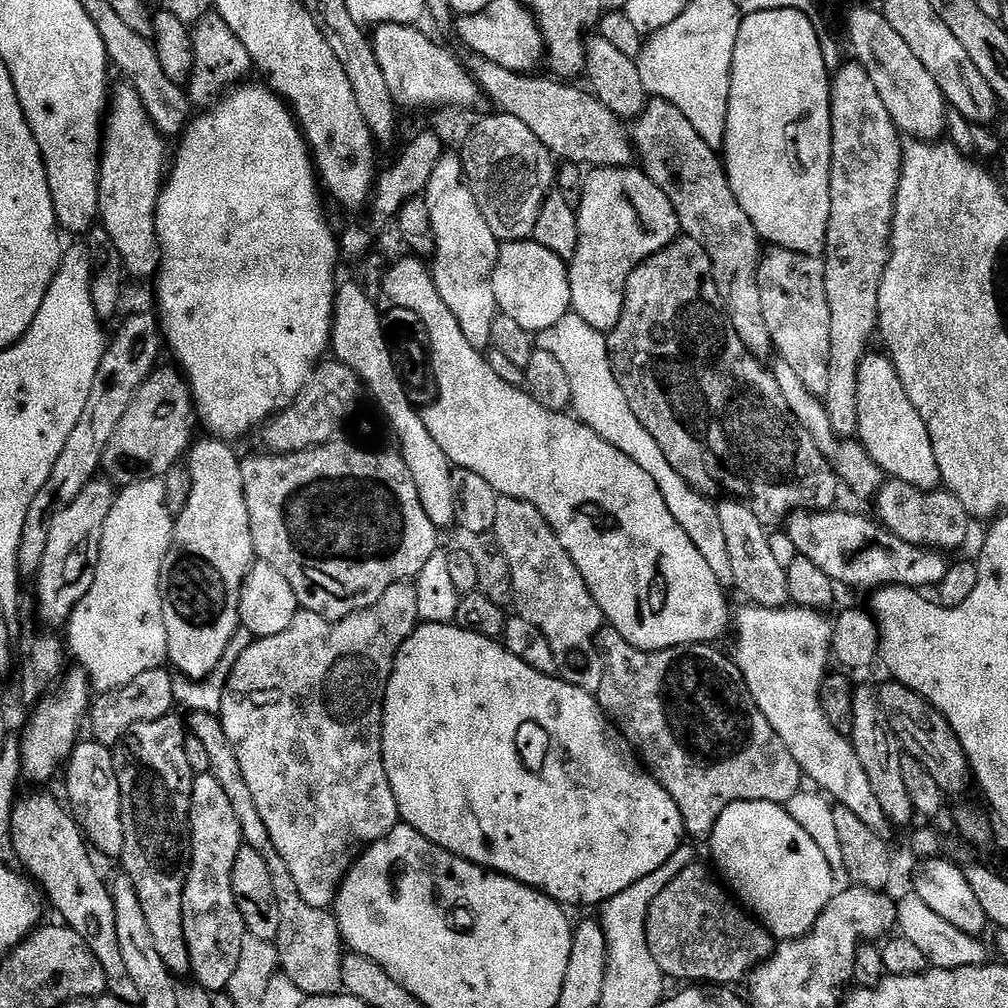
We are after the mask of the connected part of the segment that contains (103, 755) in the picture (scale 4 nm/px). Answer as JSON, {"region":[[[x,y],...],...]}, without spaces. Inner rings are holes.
{"region":[[[91,738],[84,739],[77,743],[66,761],[66,771],[63,776],[65,775],[64,788],[68,791],[67,803],[87,843],[93,849],[100,849],[105,854],[116,854],[119,853],[120,843],[124,840],[124,831],[120,817],[120,791],[112,761],[112,748],[106,744],[99,744],[97,740]]]}

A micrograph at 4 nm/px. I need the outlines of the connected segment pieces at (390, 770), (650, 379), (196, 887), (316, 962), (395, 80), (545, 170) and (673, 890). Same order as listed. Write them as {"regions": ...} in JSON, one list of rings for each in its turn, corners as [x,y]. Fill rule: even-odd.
{"regions":[[[[421,623],[396,651],[392,673],[388,675],[388,683],[384,686],[384,713],[378,735],[386,778],[390,782],[390,790],[394,790],[394,802],[403,823],[418,830],[418,834],[442,850],[469,860],[471,864],[509,876],[519,884],[546,894],[561,906],[603,905],[604,901],[614,898],[614,894],[622,894],[626,886],[634,886],[638,878],[652,874],[666,858],[670,858],[670,854],[681,848],[683,840],[680,839],[685,839],[682,814],[674,798],[670,798],[664,787],[647,772],[628,739],[601,710],[600,701],[593,693],[578,686],[570,686],[559,675],[539,672],[526,666],[526,662],[507,652],[500,640],[482,638],[482,634],[470,634],[470,630],[457,628],[455,623]]],[[[678,238],[635,268],[624,291],[622,318],[607,337],[610,366],[622,394],[626,394],[626,402],[630,402],[630,410],[634,410],[634,418],[650,430],[650,438],[658,442],[666,462],[693,490],[709,498],[721,495],[739,500],[766,526],[783,525],[794,512],[826,512],[835,505],[835,472],[814,446],[810,434],[790,414],[790,406],[786,406],[771,371],[763,368],[763,363],[750,355],[738,334],[734,334],[714,282],[712,263],[698,242]],[[672,346],[676,348],[673,374],[688,383],[690,399],[708,407],[712,421],[664,420],[664,356],[671,354]]],[[[211,774],[197,775],[192,781],[188,832],[190,859],[186,864],[178,927],[184,931],[191,978],[200,983],[197,985],[203,991],[220,994],[227,989],[237,965],[246,929],[232,889],[234,858],[238,858],[242,846],[238,816],[234,814],[230,798],[226,798],[226,790],[222,790]]],[[[276,862],[270,868],[272,874],[272,885],[276,891],[276,905],[278,906],[278,914],[280,915],[280,925],[278,926],[278,934],[274,941],[276,953],[280,959],[278,968],[283,975],[290,978],[290,982],[294,982],[294,986],[298,986],[298,990],[304,992],[305,997],[310,996],[335,996],[341,991],[340,987],[340,962],[342,959],[342,941],[340,938],[340,928],[336,925],[336,917],[331,911],[323,908],[315,908],[310,906],[300,897],[298,890],[294,886],[294,880],[290,878],[290,872],[286,870],[286,866]]],[[[382,24],[379,25],[371,33],[370,39],[372,41],[372,49],[374,54],[378,58],[378,66],[382,66],[382,74],[386,78],[386,83],[390,86],[390,94],[394,98],[394,102],[401,108],[432,108],[431,110],[439,110],[443,108],[461,108],[471,109],[471,104],[475,102],[476,96],[478,97],[478,87],[475,80],[472,79],[471,73],[464,68],[463,64],[456,59],[455,55],[451,51],[447,52],[440,44],[435,44],[434,41],[428,40],[428,36],[424,32],[419,32],[419,27],[410,24]]],[[[503,114],[492,115],[496,116],[488,116],[481,122],[481,124],[479,121],[479,123],[473,127],[468,140],[465,141],[459,149],[458,155],[460,161],[464,164],[464,178],[468,181],[470,190],[474,194],[474,202],[478,202],[478,210],[482,210],[482,218],[486,218],[486,226],[490,226],[490,230],[494,233],[497,240],[501,242],[507,242],[510,240],[527,240],[531,237],[534,226],[538,222],[540,207],[544,204],[544,200],[547,198],[549,192],[553,191],[554,188],[554,157],[551,152],[545,150],[542,146],[542,142],[538,142],[538,138],[534,138],[534,134],[530,134],[530,129],[527,128],[523,122],[518,122],[518,118],[510,118]]],[[[693,862],[689,868],[682,870],[682,874],[678,874],[678,878],[674,878],[674,882],[670,882],[670,886],[666,886],[666,890],[662,890],[662,894],[658,894],[658,898],[654,898],[646,918],[646,942],[654,962],[658,962],[665,977],[688,980],[684,982],[703,982],[708,986],[736,986],[749,972],[770,959],[774,951],[774,937],[709,872],[700,862]]]]}

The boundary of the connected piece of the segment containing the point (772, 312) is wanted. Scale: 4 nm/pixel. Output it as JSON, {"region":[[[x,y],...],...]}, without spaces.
{"region":[[[769,247],[760,257],[758,290],[762,290],[762,314],[770,329],[775,355],[784,360],[798,378],[802,378],[802,386],[806,386],[810,394],[823,398],[830,378],[830,306],[826,298],[823,259],[819,255],[791,252],[788,248]]]}

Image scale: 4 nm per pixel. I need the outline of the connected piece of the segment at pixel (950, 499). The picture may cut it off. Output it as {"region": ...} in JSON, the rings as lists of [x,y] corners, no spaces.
{"region":[[[888,478],[876,493],[875,504],[877,512],[875,515],[879,523],[898,538],[902,538],[902,542],[952,554],[955,548],[962,547],[968,540],[970,517],[953,492],[947,490],[923,492],[906,482]]]}

